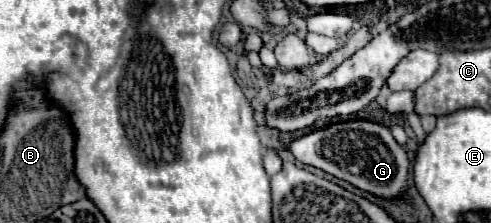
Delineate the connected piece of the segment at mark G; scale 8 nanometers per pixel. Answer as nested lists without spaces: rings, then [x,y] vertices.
[[[347,121],[311,131],[289,145],[297,161],[323,169],[355,187],[381,197],[395,197],[407,189],[409,159],[391,131],[371,121]]]

